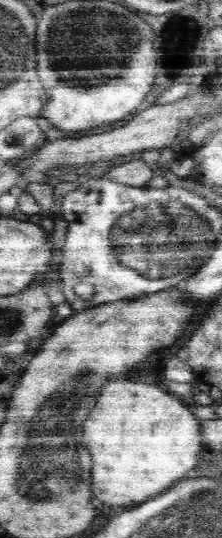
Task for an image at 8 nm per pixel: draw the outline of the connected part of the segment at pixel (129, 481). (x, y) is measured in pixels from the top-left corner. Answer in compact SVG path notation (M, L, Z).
M115 381L103 389L99 401L89 412L83 423L83 445L89 449L93 461L93 495L109 505L132 505L148 501L173 487L171 483L183 479L191 469L197 467L197 460L203 443L201 424L193 409L174 395L159 389L157 383L133 383Z

